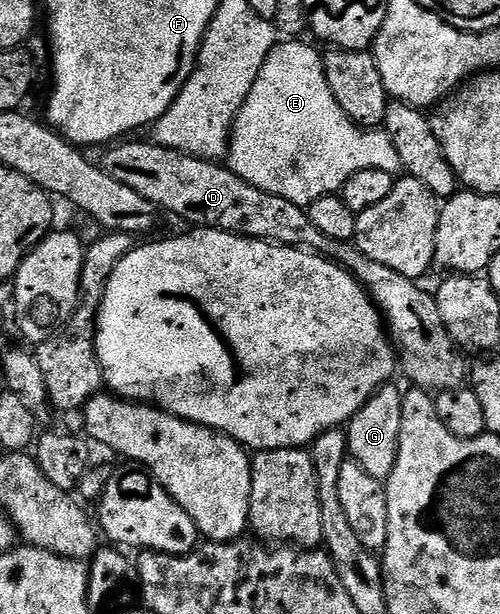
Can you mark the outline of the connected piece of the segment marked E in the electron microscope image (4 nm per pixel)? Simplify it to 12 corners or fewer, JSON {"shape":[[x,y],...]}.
{"shape":[[281,41],[232,126],[226,165],[305,208],[354,172],[401,173],[357,126],[321,51]]}

